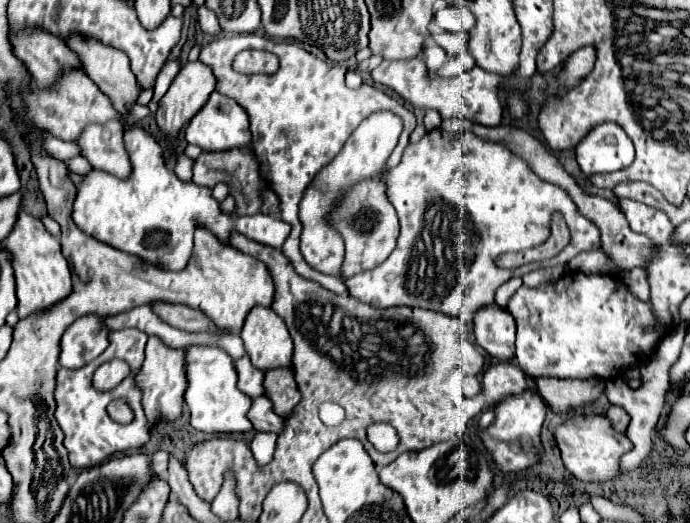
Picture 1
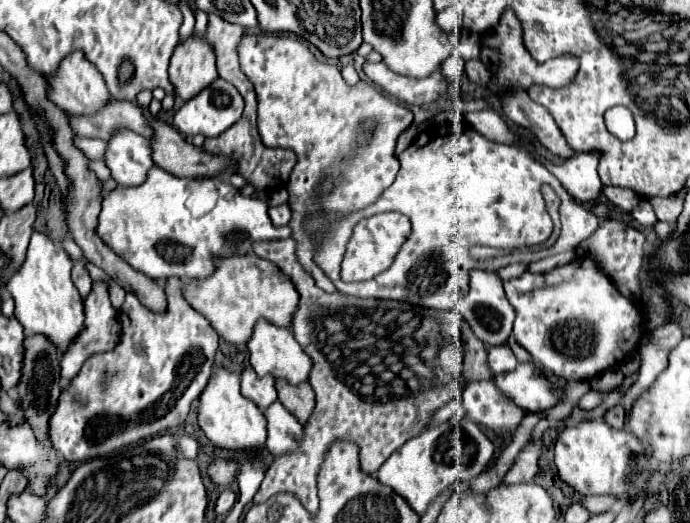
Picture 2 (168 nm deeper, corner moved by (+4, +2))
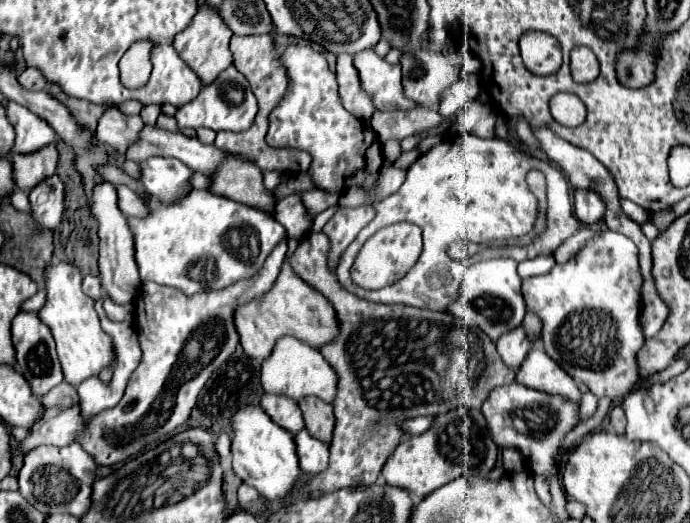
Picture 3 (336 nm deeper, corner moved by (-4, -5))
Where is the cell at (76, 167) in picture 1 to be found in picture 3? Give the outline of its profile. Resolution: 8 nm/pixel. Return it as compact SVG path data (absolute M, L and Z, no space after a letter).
M116 185L116 193L118 193L118 209L124 215L144 215L150 211L148 203L142 203L142 199L128 189L126 185Z

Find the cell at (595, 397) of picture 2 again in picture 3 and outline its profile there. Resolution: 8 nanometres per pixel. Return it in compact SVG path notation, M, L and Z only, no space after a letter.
M532 349L524 359L524 365L516 371L516 383L544 391L548 395L560 395L572 403L580 401L580 391L568 373L564 373L544 349Z

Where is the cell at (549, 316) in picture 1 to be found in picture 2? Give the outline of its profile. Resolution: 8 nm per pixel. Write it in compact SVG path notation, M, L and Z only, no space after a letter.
M590 256L576 258L570 264L556 266L544 274L524 272L522 276L508 280L504 284L506 296L516 310L514 336L516 340L532 354L532 358L542 364L546 370L554 372L560 378L578 378L590 380L592 376L618 366L626 354L634 352L640 344L644 332L644 318L634 302L622 296L614 282L604 274L600 264Z

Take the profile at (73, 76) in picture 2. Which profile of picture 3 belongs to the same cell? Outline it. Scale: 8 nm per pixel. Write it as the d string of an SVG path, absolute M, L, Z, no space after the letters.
M108 103L108 109L104 111L104 115L98 121L98 141L112 145L118 153L124 153L126 147L136 141L140 129L144 127L140 117L130 117L124 115L118 105Z

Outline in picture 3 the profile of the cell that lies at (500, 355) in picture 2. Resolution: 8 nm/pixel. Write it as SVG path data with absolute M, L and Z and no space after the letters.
M520 327L520 329L514 329L512 333L506 333L504 337L500 337L496 347L498 347L498 353L500 353L504 365L508 365L510 369L518 369L522 365L522 361L526 359L528 351L532 349L532 343L528 341L528 335Z

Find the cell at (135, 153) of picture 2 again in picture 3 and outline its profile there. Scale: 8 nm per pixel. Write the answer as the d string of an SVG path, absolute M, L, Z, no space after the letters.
M148 157L138 165L140 165L140 185L152 197L164 203L172 203L190 191L188 187L190 169L182 161L168 157Z

